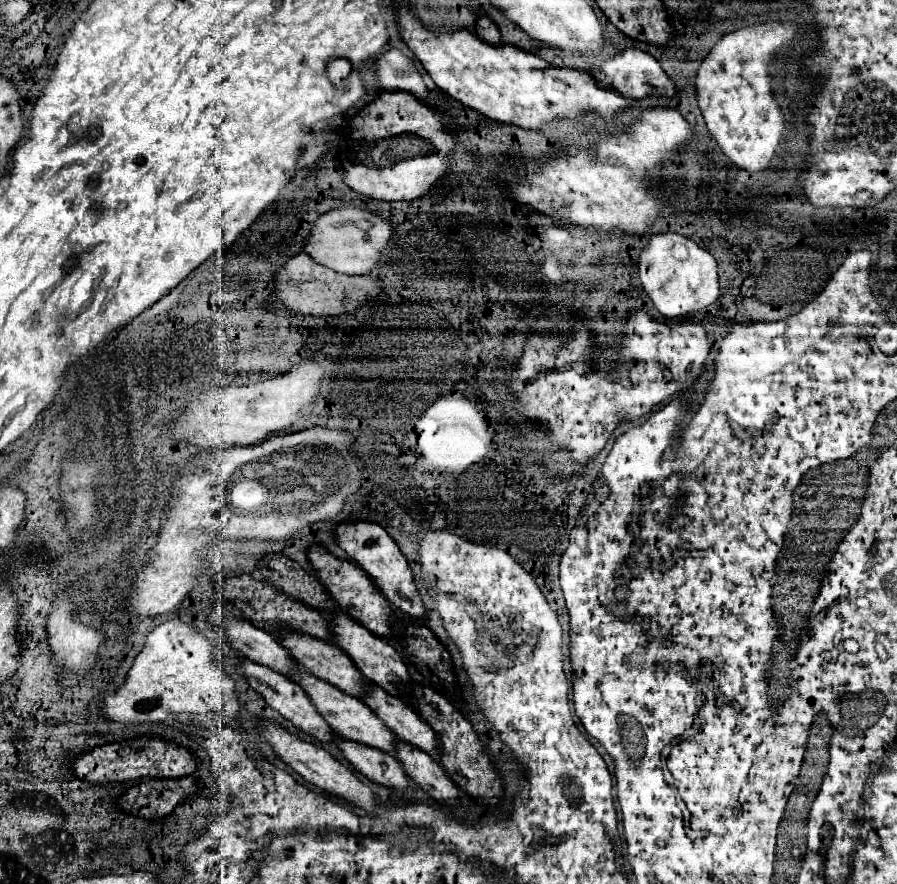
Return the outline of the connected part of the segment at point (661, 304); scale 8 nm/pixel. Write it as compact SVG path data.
M661 232L651 236L651 242L639 258L639 276L645 292L665 318L709 308L721 294L715 258L707 250L699 248L693 240L675 232Z

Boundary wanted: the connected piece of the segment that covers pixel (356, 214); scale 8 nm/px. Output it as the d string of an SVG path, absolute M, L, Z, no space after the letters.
M343 206L319 216L315 226L311 228L309 240L305 242L305 252L313 256L319 264L335 272L351 276L369 274L377 270L377 266L381 264L383 250L391 246L393 230L395 226L375 212L367 212L359 206Z

